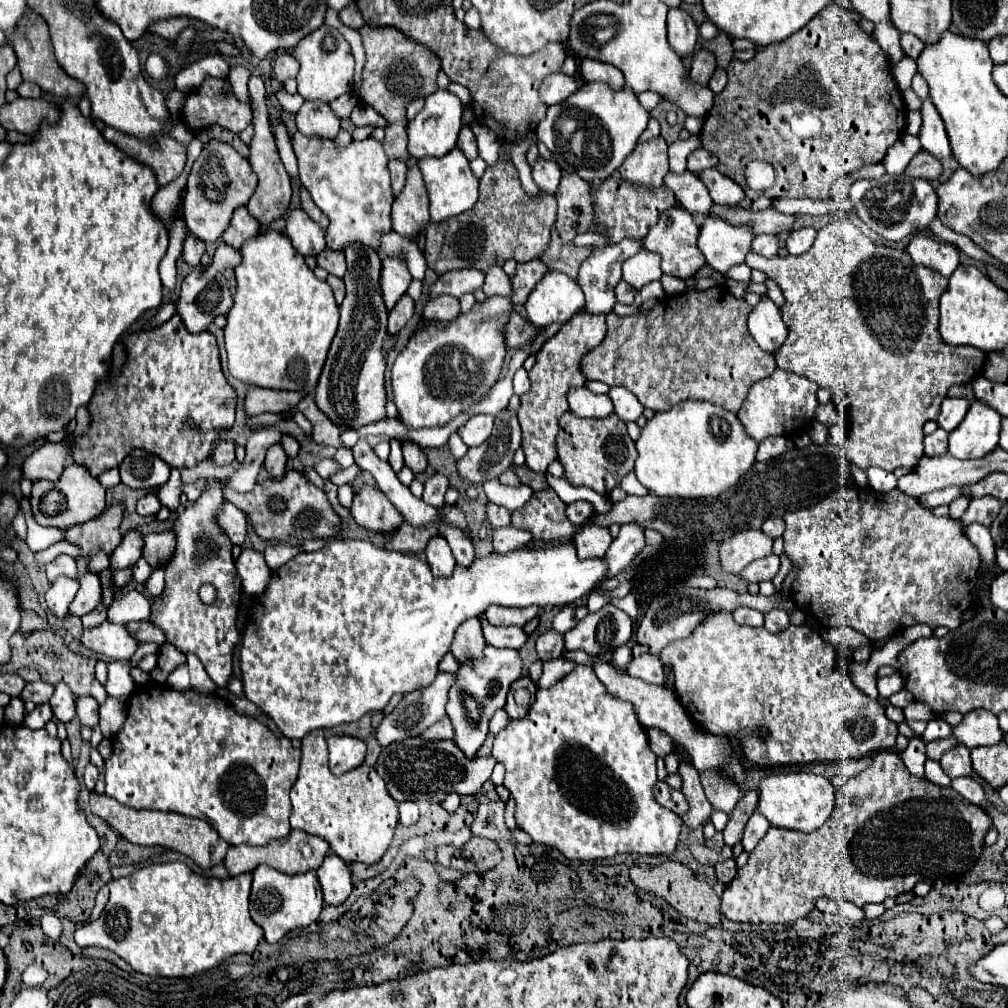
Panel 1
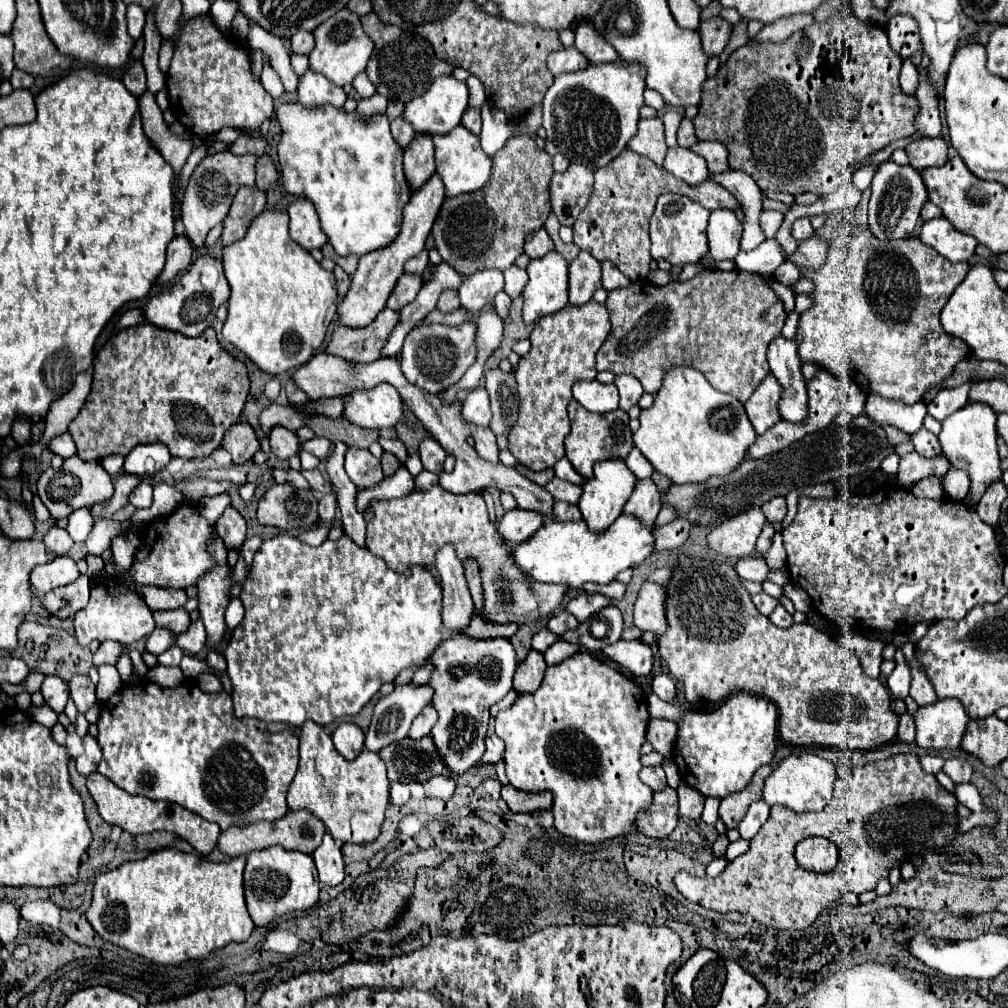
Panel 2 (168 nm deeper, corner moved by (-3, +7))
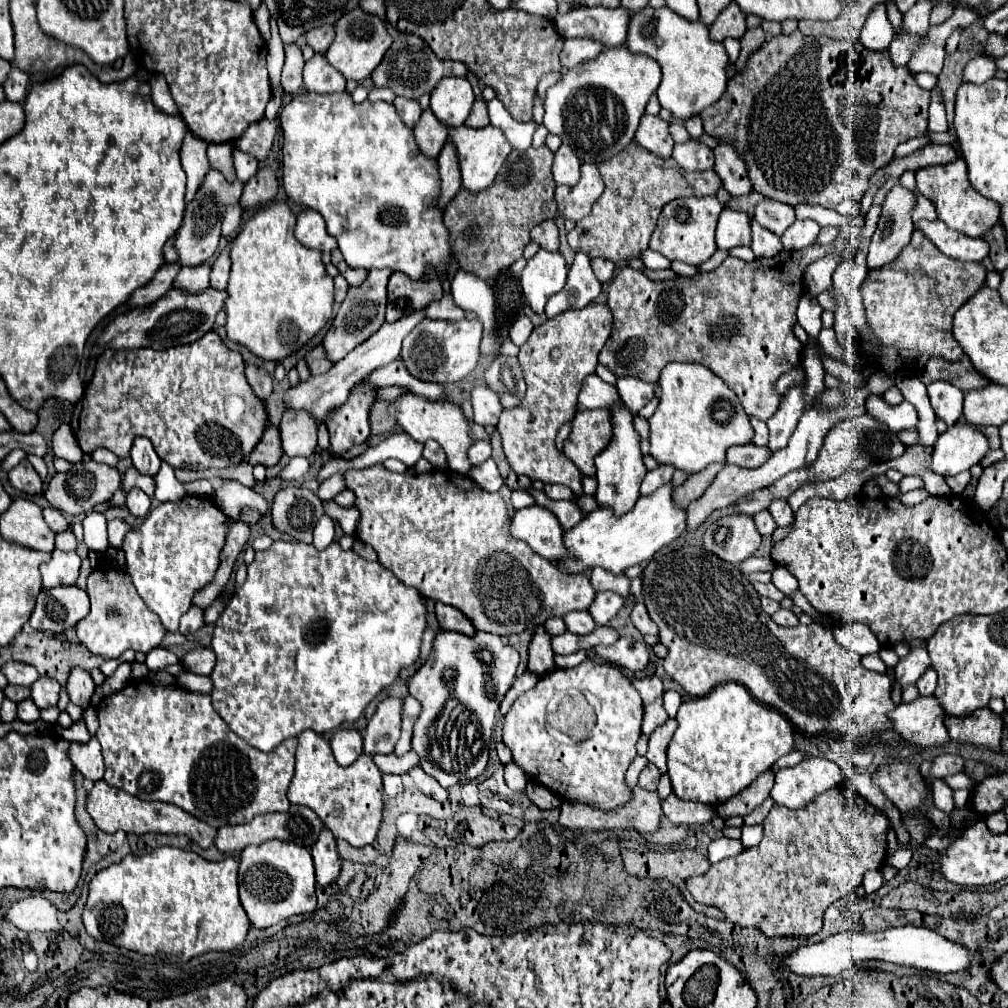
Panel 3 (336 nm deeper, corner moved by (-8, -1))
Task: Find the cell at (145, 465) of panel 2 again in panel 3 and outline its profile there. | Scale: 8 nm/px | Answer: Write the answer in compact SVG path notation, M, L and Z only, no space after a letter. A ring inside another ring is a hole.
M140 437L140 439L134 439L134 445L132 445L132 463L134 467L144 473L144 475L156 475L158 469L160 469L160 457L156 455L150 439L146 437Z

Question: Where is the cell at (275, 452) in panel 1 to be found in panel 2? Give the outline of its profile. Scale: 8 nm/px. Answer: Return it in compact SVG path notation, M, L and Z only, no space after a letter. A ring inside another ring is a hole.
M279 425L273 427L273 431L269 433L269 443L271 443L271 453L277 459L289 459L299 451L299 441L295 433Z

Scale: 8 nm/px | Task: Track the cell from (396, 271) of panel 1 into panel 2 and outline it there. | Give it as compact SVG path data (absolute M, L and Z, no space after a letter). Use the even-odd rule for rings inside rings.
M433 175L417 193L413 193L409 203L405 205L403 225L401 225L399 235L395 237L395 241L373 253L367 253L359 259L359 269L351 275L351 289L345 295L343 303L339 305L339 317L341 317L343 325L365 327L365 325L373 323L375 317L385 309L389 295L393 293L393 287L397 285L397 279L403 275L403 265L409 259L417 257L425 249L425 239L431 231L431 225L437 217L437 211L439 211L443 199L445 199L443 183L437 175Z

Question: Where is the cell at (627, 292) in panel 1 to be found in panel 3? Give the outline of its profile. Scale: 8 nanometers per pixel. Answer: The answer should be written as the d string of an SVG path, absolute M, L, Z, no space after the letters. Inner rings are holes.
M592 259L590 263L592 263L592 271L600 283L610 281L614 277L614 263L610 263L608 259Z

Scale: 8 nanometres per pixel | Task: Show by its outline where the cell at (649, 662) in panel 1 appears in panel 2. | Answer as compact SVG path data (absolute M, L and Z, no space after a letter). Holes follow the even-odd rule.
M639 639L635 641L617 641L613 645L607 645L603 649L607 657L611 657L615 663L627 667L633 675L639 677L649 677L653 671L653 651L649 645L641 643Z

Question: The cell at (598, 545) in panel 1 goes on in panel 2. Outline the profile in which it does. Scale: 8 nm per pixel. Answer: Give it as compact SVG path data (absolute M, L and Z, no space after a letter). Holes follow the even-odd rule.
M615 459L615 461L601 461L595 465L595 475L583 485L583 495L579 499L579 509L581 515L587 523L587 527L593 533L603 533L611 527L611 523L615 523L615 519L621 515L623 505L627 503L629 495L633 493L635 487L635 477L633 473L627 469L625 461Z

